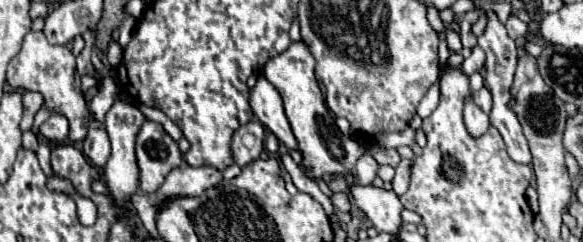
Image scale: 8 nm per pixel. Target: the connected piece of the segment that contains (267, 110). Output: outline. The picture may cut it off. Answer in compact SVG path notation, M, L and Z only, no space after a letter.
M259 76L257 84L249 90L249 104L259 122L267 126L289 150L297 148L297 140L293 140L293 132L283 110L281 94L265 76Z

